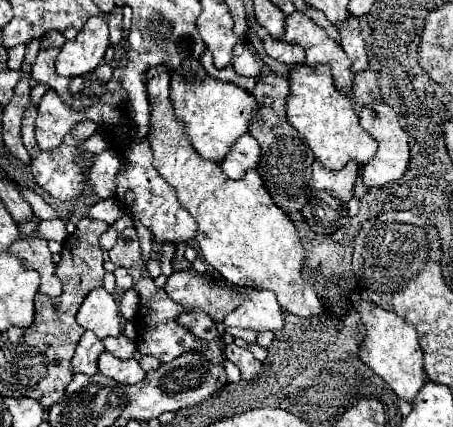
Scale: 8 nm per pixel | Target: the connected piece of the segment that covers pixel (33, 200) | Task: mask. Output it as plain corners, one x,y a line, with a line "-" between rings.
21,188
21,194
25,196
25,200
31,204
33,212
35,212
41,220
63,220
61,214
59,214
55,208
51,208
49,204
45,204
45,200
43,200
39,194
35,194
33,190

